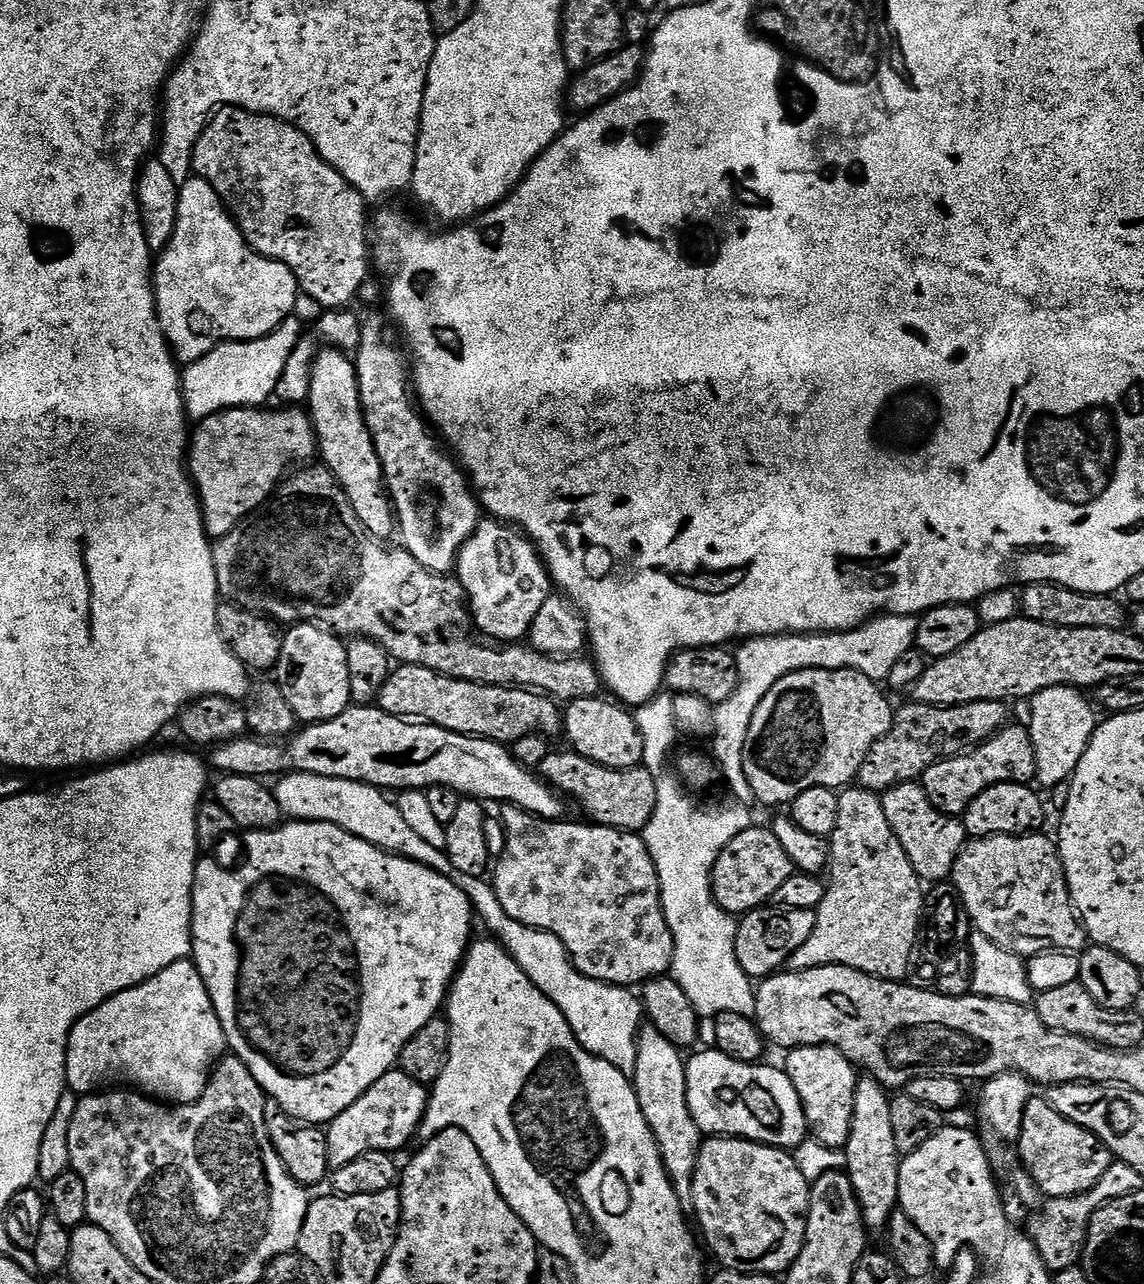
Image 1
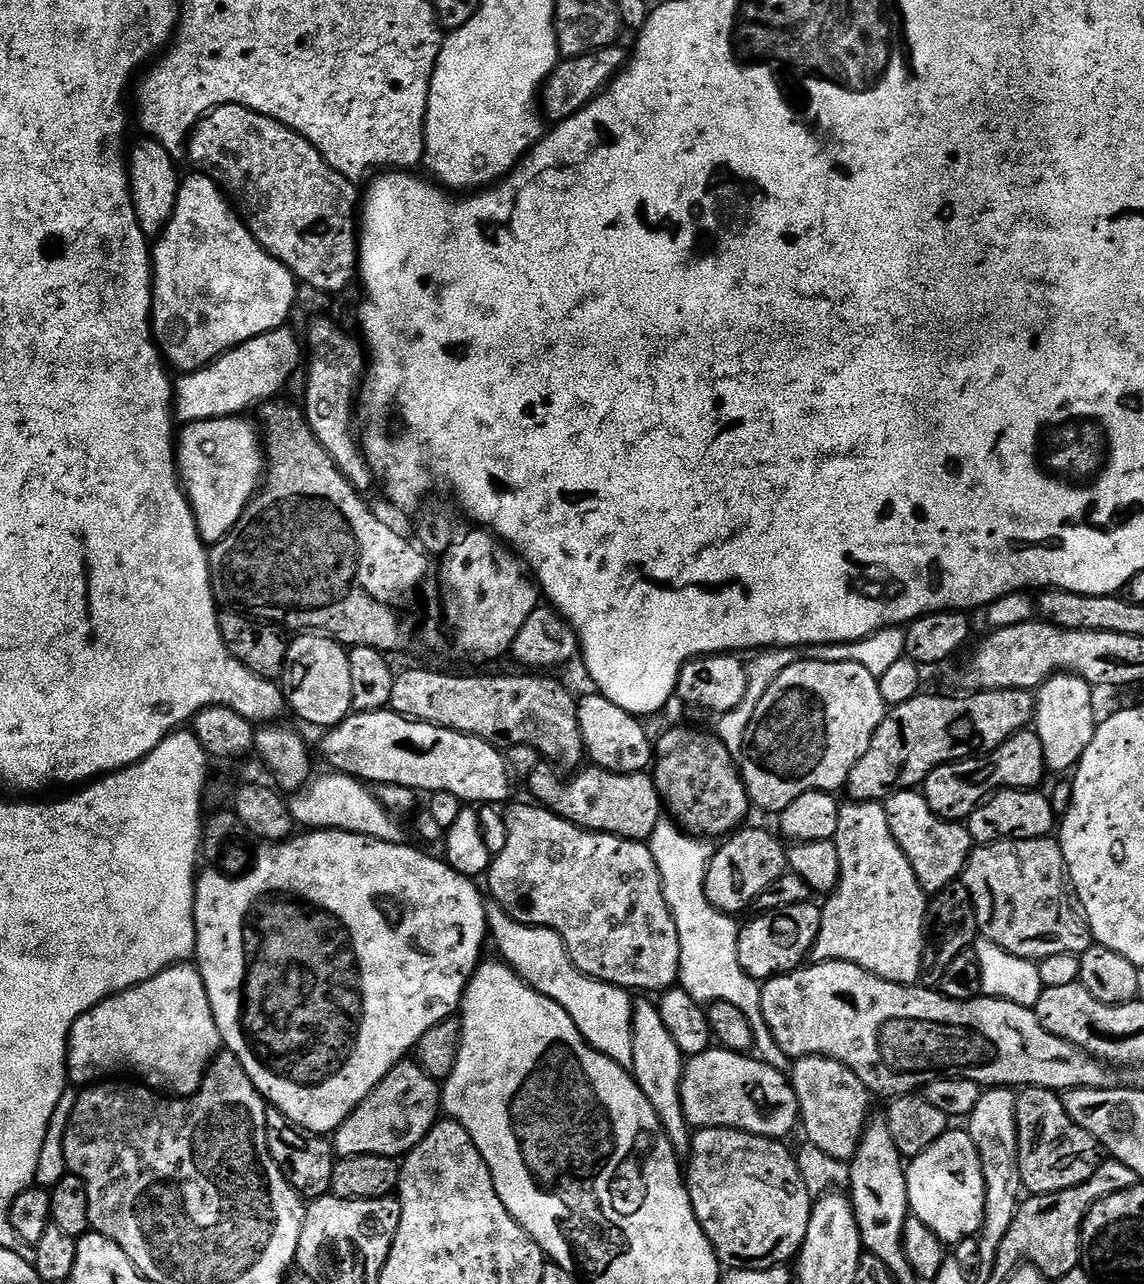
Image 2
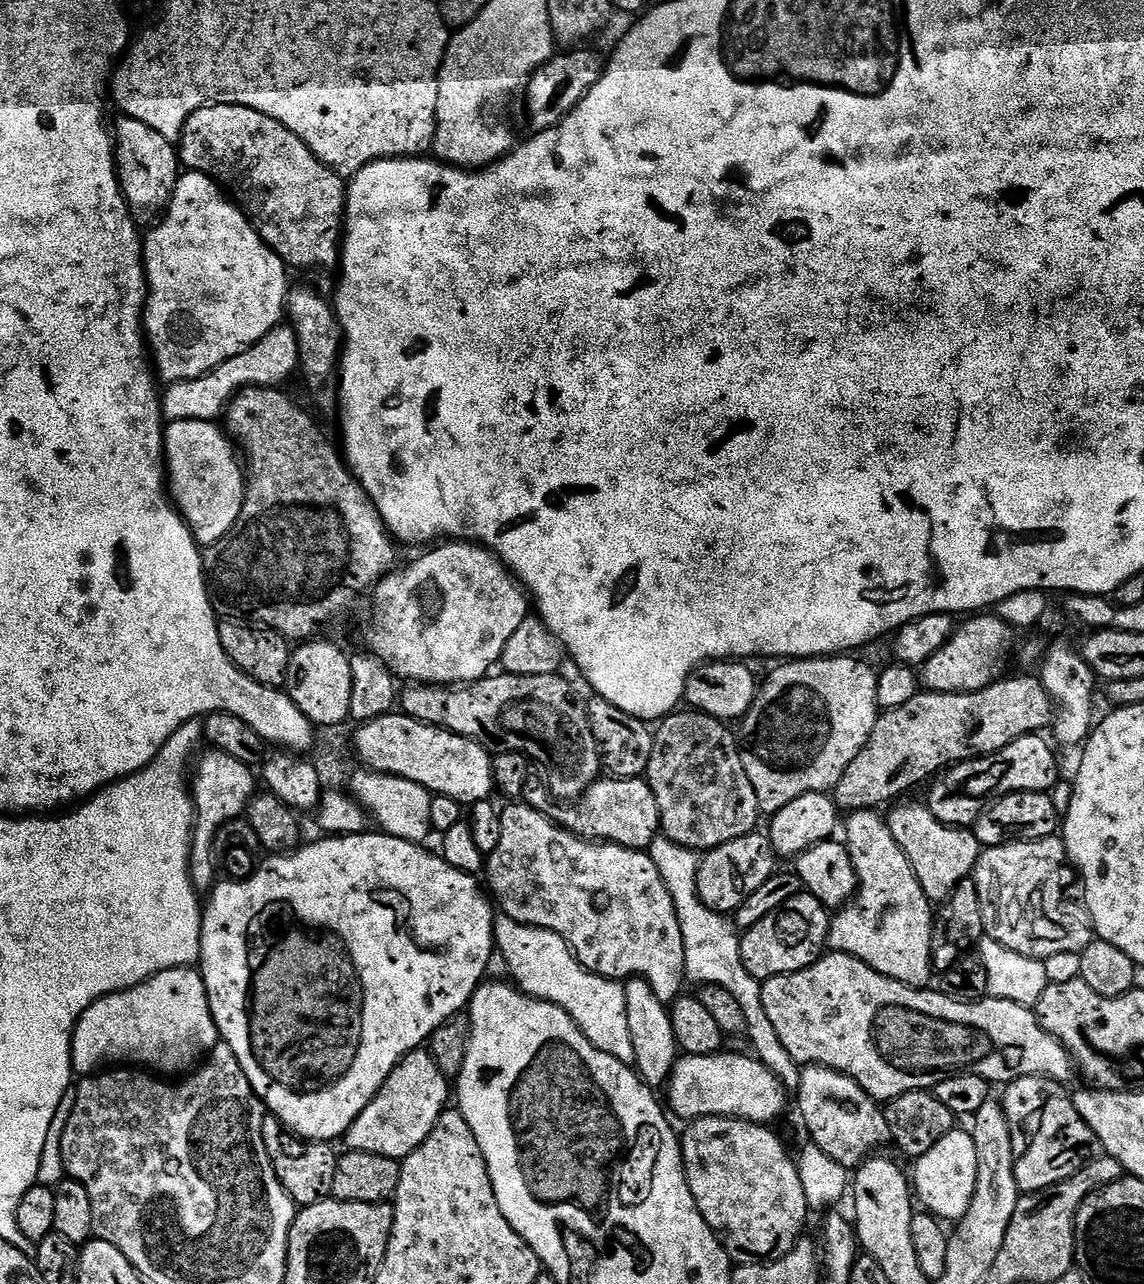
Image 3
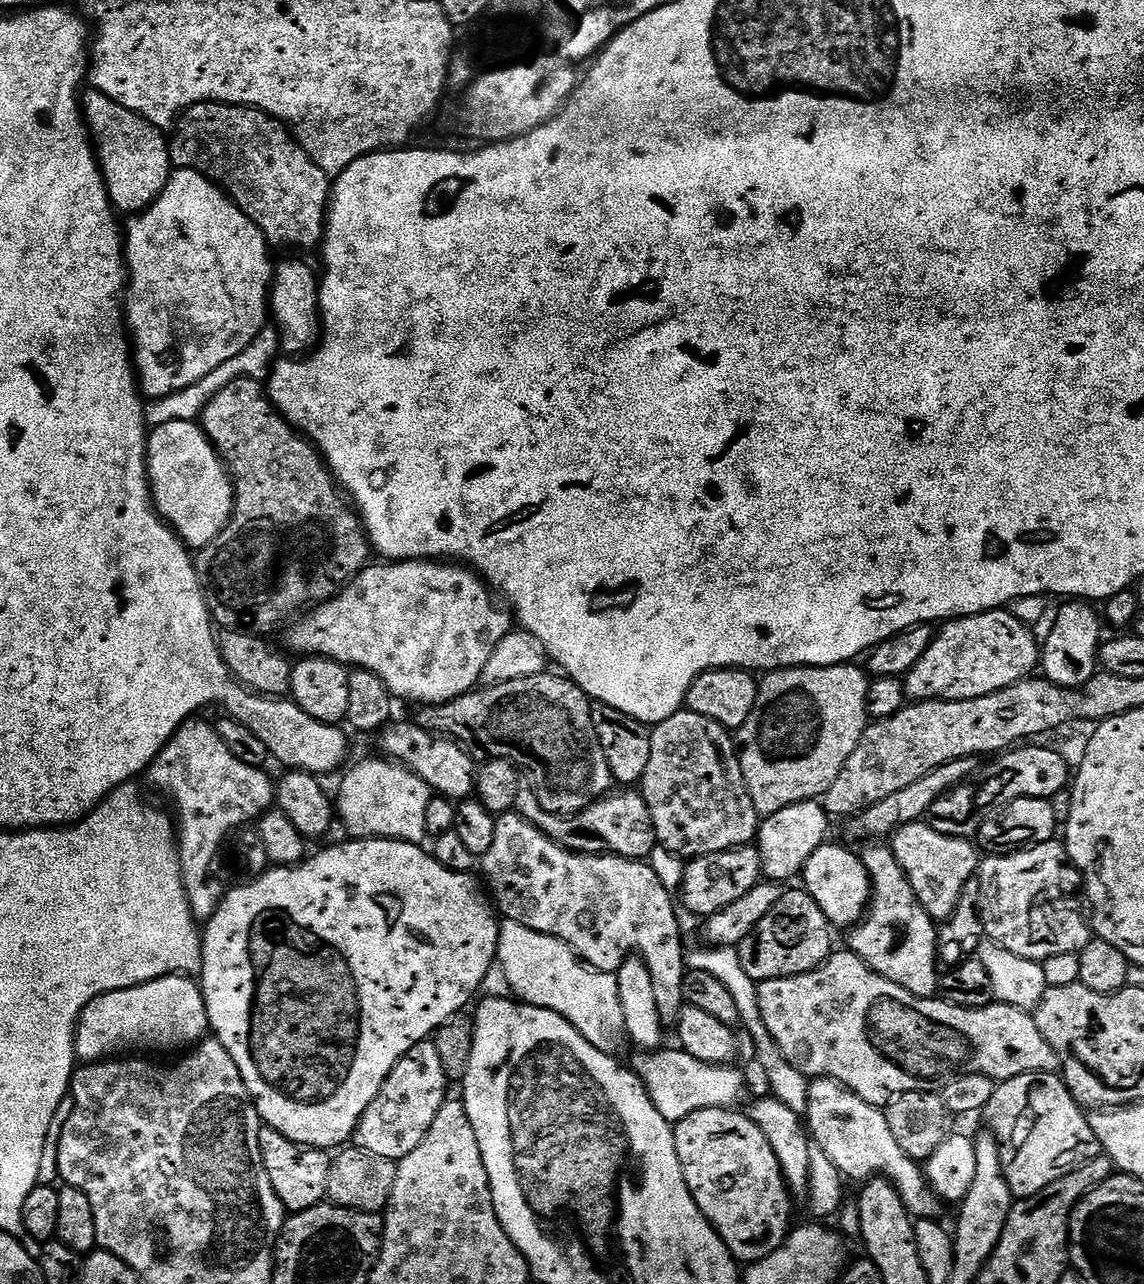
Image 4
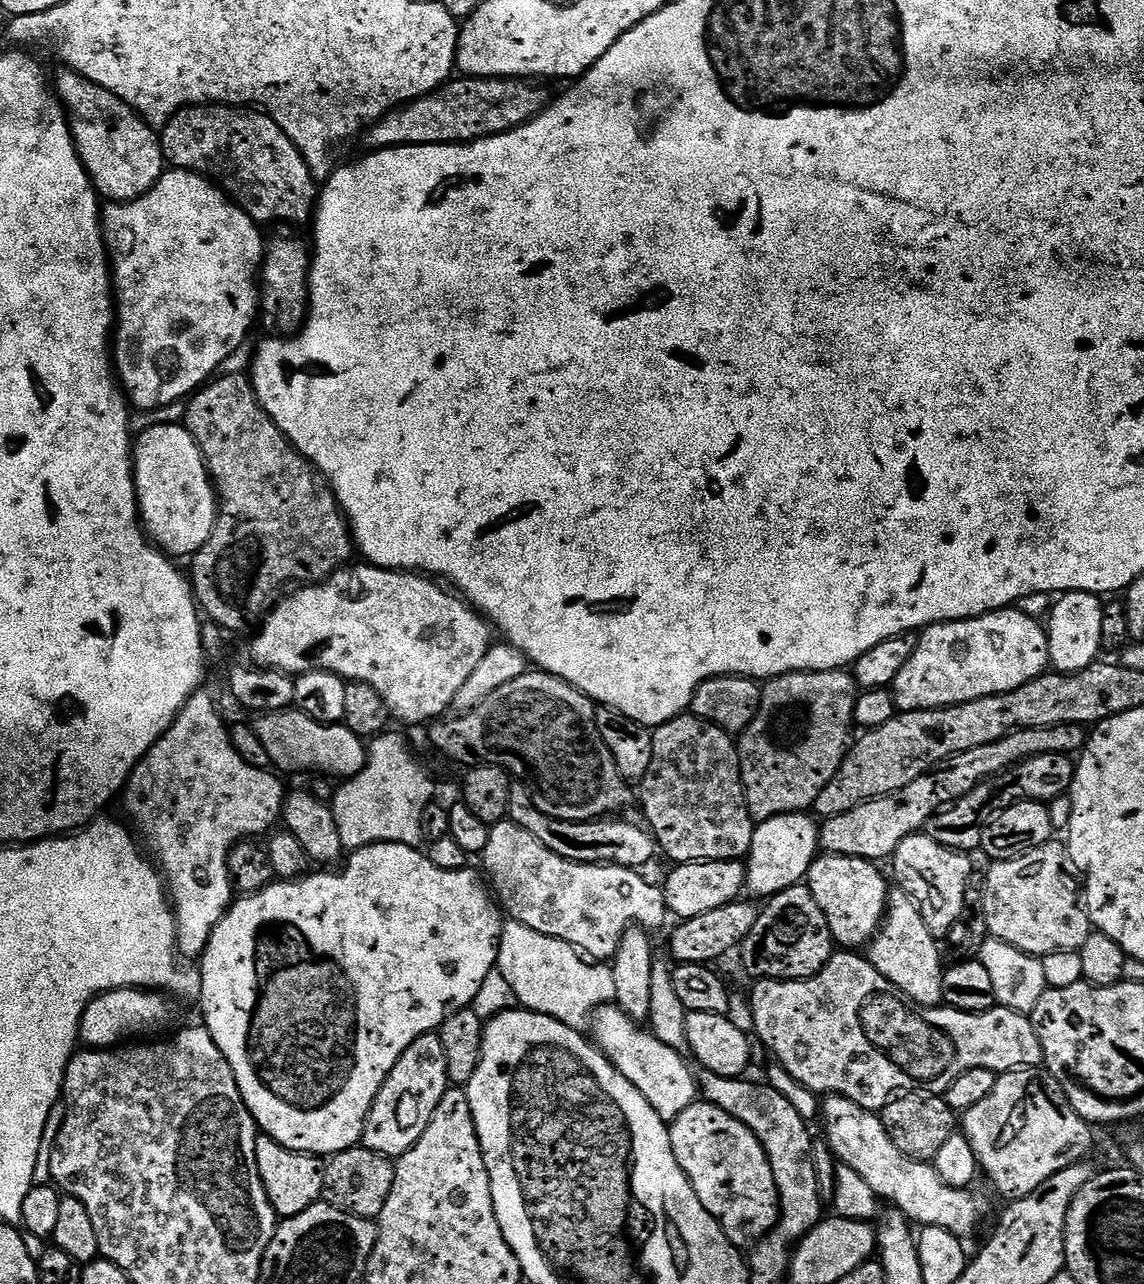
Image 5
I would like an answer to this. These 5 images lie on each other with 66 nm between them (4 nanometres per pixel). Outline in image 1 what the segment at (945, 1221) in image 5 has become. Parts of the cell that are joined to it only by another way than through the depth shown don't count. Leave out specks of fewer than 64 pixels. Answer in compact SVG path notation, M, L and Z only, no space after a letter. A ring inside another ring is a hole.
M802 1044L799 1048L791 1049L785 1056L788 1057L782 1061L782 1067L790 1082L794 1082L794 1090L798 1090L798 1098L806 1114L811 1139L831 1148L843 1148L850 1138L854 1118L854 1098L858 1079L856 1065L849 1062L846 1054L842 1054L829 1044Z

